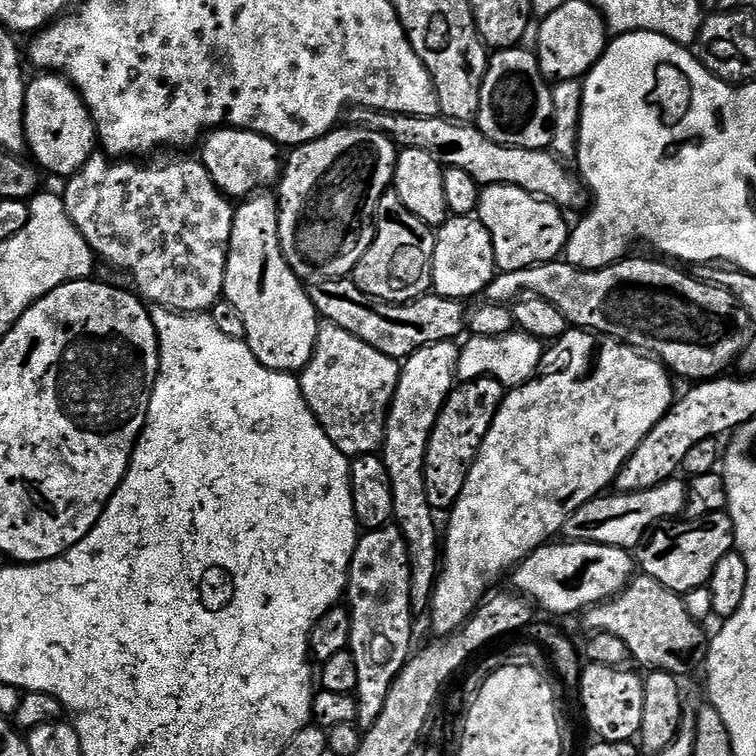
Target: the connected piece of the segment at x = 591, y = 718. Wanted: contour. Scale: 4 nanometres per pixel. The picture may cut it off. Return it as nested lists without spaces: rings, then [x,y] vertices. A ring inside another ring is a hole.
[[[589,663],[578,682],[584,720],[605,744],[627,744],[640,734],[644,682],[639,675],[636,677],[628,671],[627,667],[611,668],[605,664]]]

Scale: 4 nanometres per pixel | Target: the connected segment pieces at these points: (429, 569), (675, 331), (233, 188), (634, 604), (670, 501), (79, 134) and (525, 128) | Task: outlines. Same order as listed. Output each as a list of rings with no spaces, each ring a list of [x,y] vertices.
[[[451,340],[434,342],[418,349],[410,354],[400,364],[399,384],[395,390],[391,406],[388,409],[387,426],[384,431],[384,442],[380,448],[380,457],[386,466],[386,472],[390,475],[391,493],[394,494],[393,521],[400,533],[406,538],[407,554],[411,566],[411,608],[413,615],[424,615],[431,607],[432,591],[435,588],[436,578],[439,575],[440,565],[440,532],[437,528],[434,516],[435,511],[426,497],[424,478],[425,454],[428,452],[429,438],[437,422],[437,418],[448,400],[449,394],[456,386],[456,360],[460,356],[461,345]]]
[[[625,258],[593,272],[586,272],[583,268],[576,268],[559,259],[551,260],[549,264],[530,266],[526,270],[497,271],[488,287],[486,300],[489,304],[511,305],[525,294],[546,298],[551,304],[558,306],[558,310],[562,310],[569,325],[587,328],[590,332],[610,336],[613,340],[638,348],[641,352],[656,357],[665,368],[677,377],[680,375],[682,379],[688,380],[687,382],[715,380],[725,375],[729,371],[728,367],[731,364],[733,367],[739,361],[748,343],[754,338],[754,322],[746,314],[746,310],[742,310],[734,294],[695,275],[687,276],[686,273],[671,268],[676,267],[671,263],[661,262],[659,259],[632,259]]]
[[[217,128],[203,137],[204,169],[214,178],[218,190],[229,198],[251,198],[277,183],[282,175],[282,148],[270,138],[241,128]]]
[[[633,575],[631,582],[619,594],[611,600],[605,600],[603,604],[593,604],[583,613],[582,619],[589,633],[605,632],[614,634],[614,638],[622,638],[622,642],[626,642],[626,650],[630,650],[632,660],[640,663],[644,670],[668,672],[671,676],[684,678],[687,672],[692,672],[695,668],[703,669],[708,659],[710,636],[709,633],[704,633],[705,625],[690,618],[690,610],[686,610],[686,602],[681,593],[662,586],[662,582],[652,576]]]
[[[673,478],[664,484],[641,492],[616,492],[595,496],[586,506],[574,510],[566,518],[562,536],[568,542],[586,542],[587,544],[605,544],[619,548],[635,549],[650,528],[656,527],[662,520],[679,517],[688,501],[685,481]]]
[[[40,74],[37,77],[36,81],[28,84],[26,90],[24,129],[28,140],[27,151],[32,152],[31,159],[45,173],[53,172],[56,176],[67,178],[80,172],[82,166],[86,166],[86,162],[97,151],[96,123],[92,121],[80,91],[65,76]]]
[[[523,46],[493,51],[482,82],[480,109],[475,123],[480,132],[486,134],[486,138],[490,138],[490,142],[498,142],[502,146],[521,148],[522,150],[538,150],[539,152],[551,149],[553,147],[551,145],[552,119],[556,116],[556,100],[552,97],[551,87],[553,88],[553,85],[541,70],[535,51]]]

